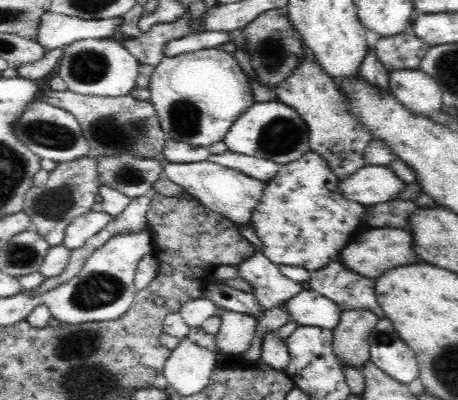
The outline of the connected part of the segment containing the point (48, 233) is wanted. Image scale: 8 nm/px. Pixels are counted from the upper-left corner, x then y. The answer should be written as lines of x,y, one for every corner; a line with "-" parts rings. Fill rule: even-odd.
86,154
70,162
58,163
50,172
46,185
33,186
24,196
22,211
28,215
31,228
40,234
50,247
63,244
66,227
74,218
90,212
99,194
100,182
97,173
97,158

